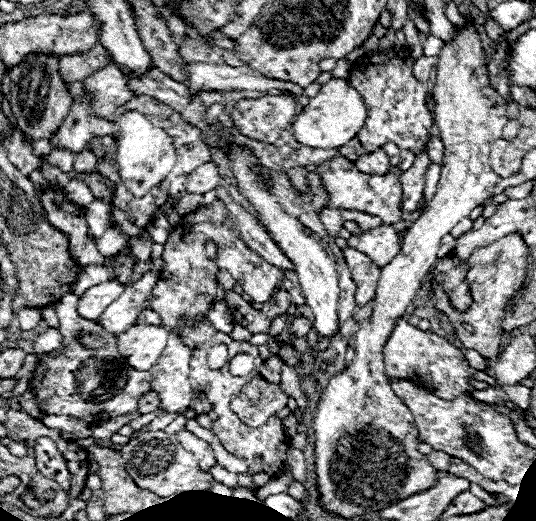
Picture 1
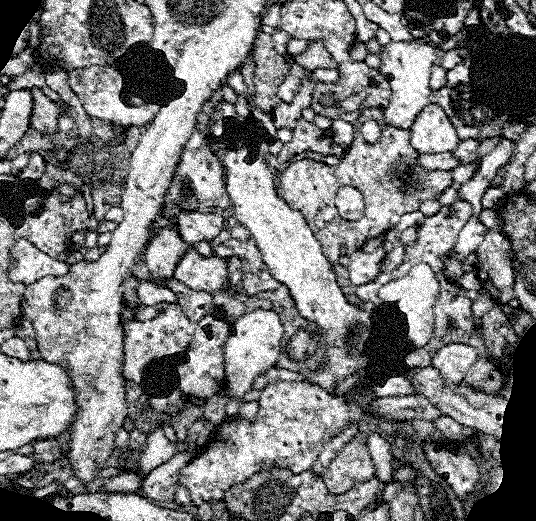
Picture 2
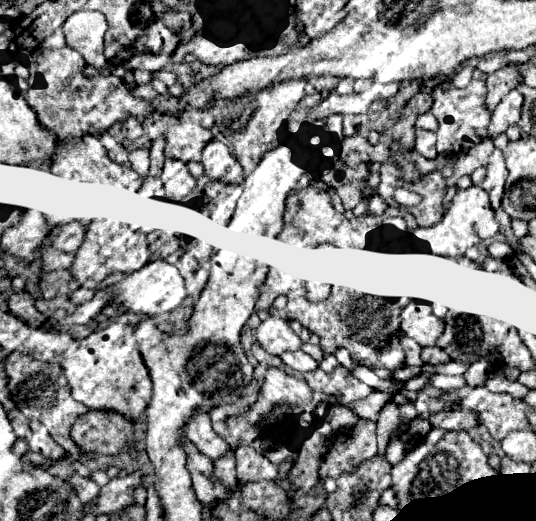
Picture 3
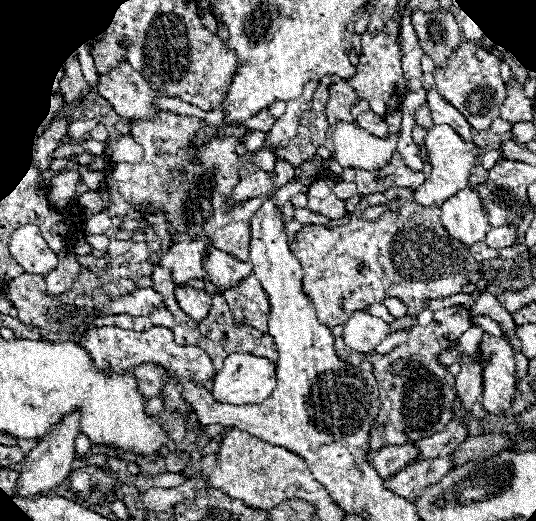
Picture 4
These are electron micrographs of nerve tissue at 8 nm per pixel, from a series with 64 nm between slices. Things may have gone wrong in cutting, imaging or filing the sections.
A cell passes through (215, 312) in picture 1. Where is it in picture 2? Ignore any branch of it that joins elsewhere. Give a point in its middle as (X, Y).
(342, 135)

